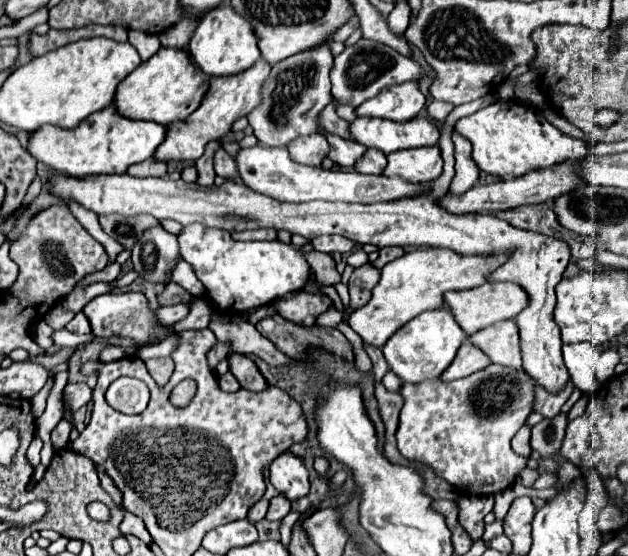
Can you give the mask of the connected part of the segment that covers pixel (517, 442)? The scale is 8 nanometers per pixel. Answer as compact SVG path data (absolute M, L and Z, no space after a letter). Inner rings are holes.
M522 426L520 430L518 430L518 434L512 438L512 448L514 448L514 452L518 452L518 454L522 454L522 456L530 456L530 452L532 452L532 448L530 448L530 430L532 430L532 426Z

